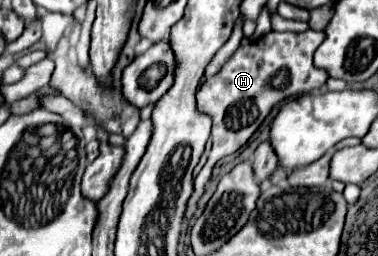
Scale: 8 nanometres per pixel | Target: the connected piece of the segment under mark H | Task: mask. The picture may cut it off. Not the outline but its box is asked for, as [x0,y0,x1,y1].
[196,29,328,167]

